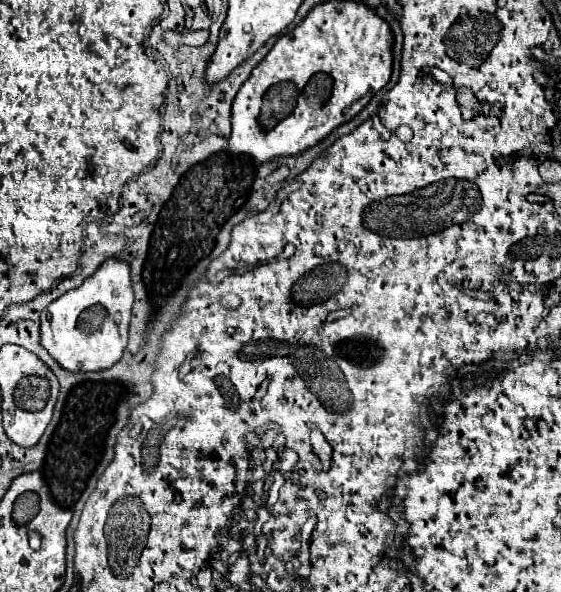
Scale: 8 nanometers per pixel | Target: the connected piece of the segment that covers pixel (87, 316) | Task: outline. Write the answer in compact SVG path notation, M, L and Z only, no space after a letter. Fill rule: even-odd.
M108 259L80 287L54 299L40 317L40 345L66 371L104 371L120 361L128 343L128 323L134 293L130 267L124 261Z

